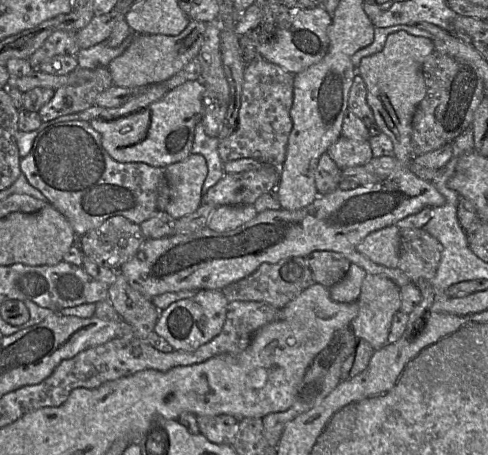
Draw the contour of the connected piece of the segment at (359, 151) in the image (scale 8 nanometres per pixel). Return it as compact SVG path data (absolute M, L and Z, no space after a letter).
M340 136L327 152L341 170L347 167L364 166L373 157L369 140L355 141L343 136Z

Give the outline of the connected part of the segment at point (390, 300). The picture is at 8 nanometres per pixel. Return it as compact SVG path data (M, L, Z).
M367 273L356 302L358 314L351 322L355 337L367 341L374 350L384 347L393 316L401 306L399 287L385 276Z

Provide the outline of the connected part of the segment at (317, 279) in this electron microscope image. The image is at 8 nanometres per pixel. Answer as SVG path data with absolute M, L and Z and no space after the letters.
M313 251L305 258L314 282L328 288L345 276L351 264L345 256L334 251Z

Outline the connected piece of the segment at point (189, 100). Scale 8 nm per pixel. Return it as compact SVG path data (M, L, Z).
M190 80L167 92L160 100L148 107L114 120L91 120L90 126L101 135L103 148L116 161L142 162L154 167L166 166L182 161L191 154L194 129L203 118L203 96L206 87L202 82Z

